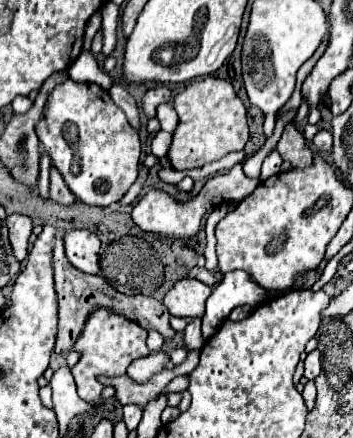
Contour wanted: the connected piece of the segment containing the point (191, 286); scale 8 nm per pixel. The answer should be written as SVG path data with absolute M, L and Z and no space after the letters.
M180 279L166 293L162 303L174 317L202 317L210 293L212 287L204 285L198 279Z

